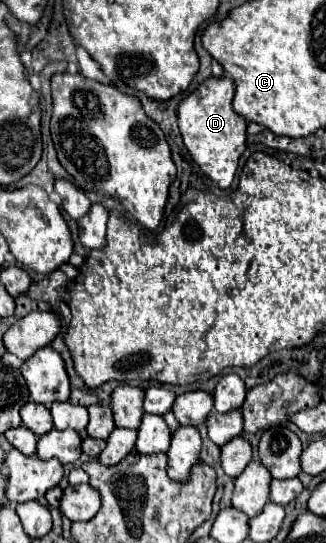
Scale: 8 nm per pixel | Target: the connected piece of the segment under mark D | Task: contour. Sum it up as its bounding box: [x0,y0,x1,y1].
[177,74,247,188]

